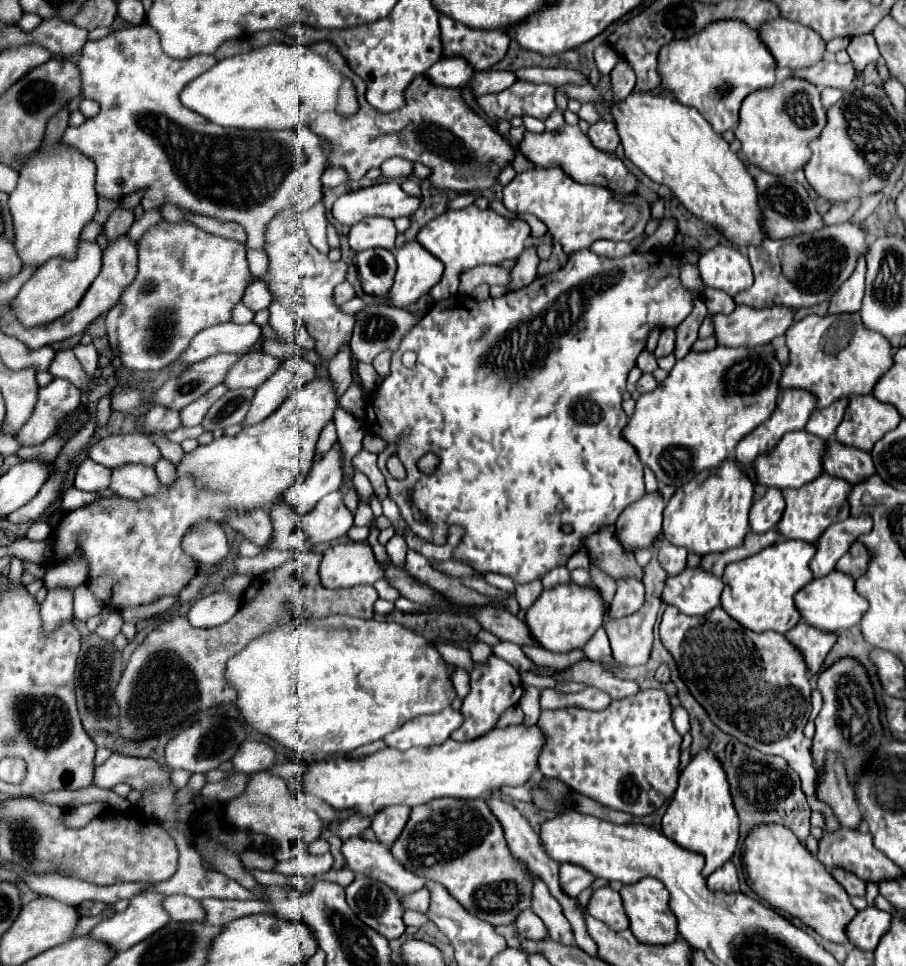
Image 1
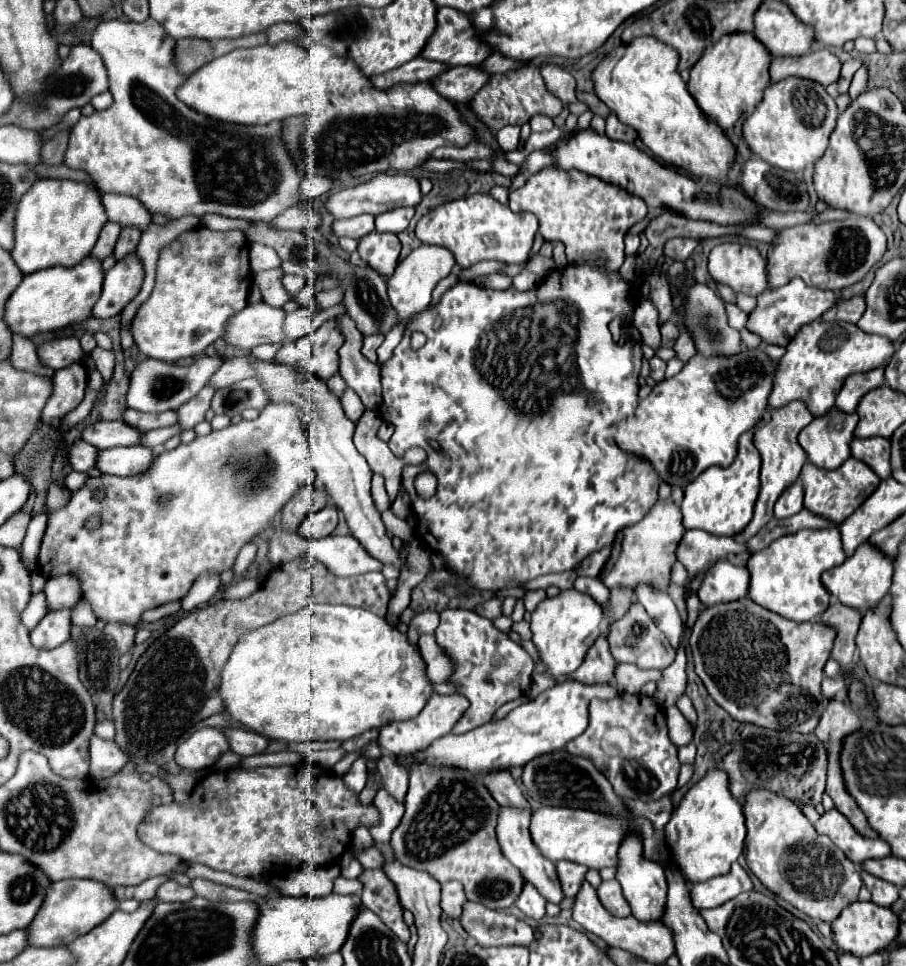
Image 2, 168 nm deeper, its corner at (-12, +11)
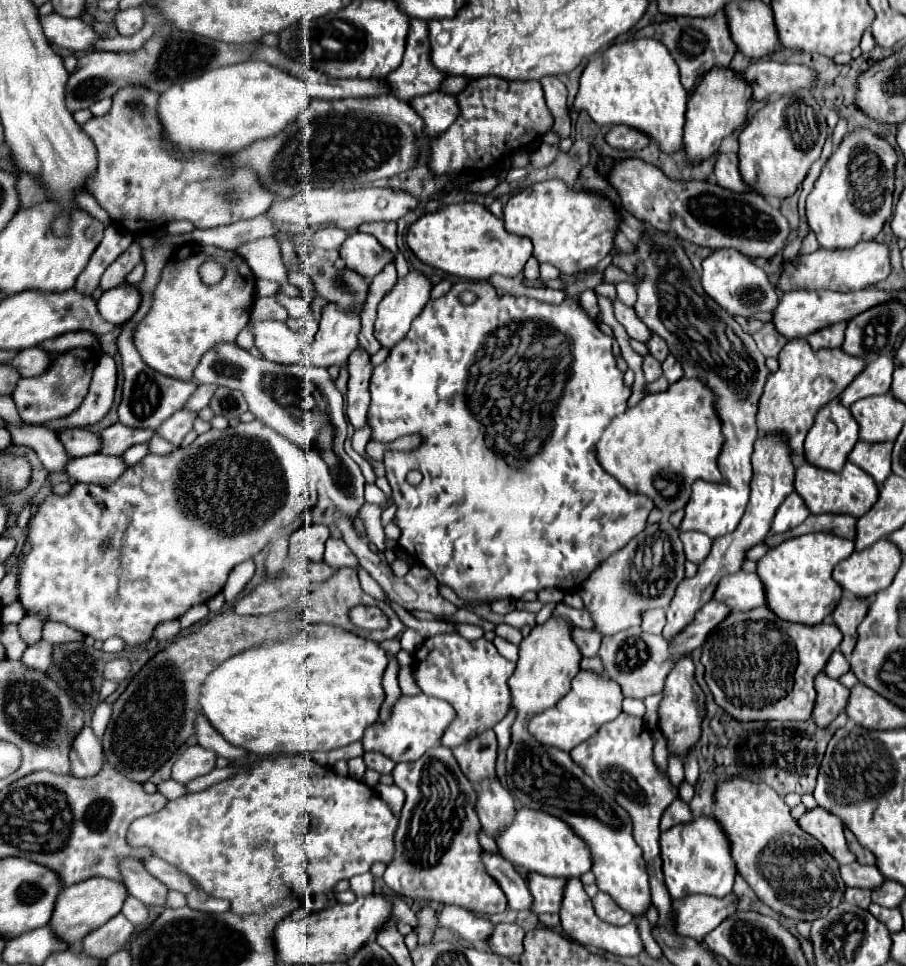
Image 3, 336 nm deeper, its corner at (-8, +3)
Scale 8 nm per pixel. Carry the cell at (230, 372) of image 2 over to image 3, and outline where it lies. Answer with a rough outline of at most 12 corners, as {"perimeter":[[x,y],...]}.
{"perimeter":[[198,385],[186,407],[198,413],[210,403],[216,385]]}

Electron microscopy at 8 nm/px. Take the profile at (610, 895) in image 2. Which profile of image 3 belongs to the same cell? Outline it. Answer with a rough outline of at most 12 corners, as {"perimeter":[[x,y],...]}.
{"perimeter":[[604,891],[592,899],[596,915],[614,925],[632,921],[624,909],[620,909],[612,897]]}

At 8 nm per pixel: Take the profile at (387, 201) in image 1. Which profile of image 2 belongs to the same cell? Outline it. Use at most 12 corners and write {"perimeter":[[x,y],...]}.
{"perimeter":[[380,173],[330,193],[334,219],[416,207],[416,177]]}

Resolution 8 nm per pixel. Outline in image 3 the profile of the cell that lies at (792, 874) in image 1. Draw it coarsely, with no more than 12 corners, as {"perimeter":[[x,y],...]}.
{"perimeter":[[766,783],[716,789],[738,873],[774,911],[844,901],[840,865]]}

